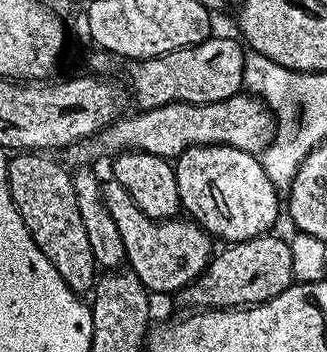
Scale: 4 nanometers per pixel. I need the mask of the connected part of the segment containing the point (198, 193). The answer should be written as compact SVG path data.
M219 143L205 147L188 147L174 160L180 206L186 212L187 218L203 227L213 240L225 239L225 244L241 243L259 235L269 234L276 223L276 218L282 215L282 199L276 195L278 189L266 177L263 162L253 152L234 149Z

